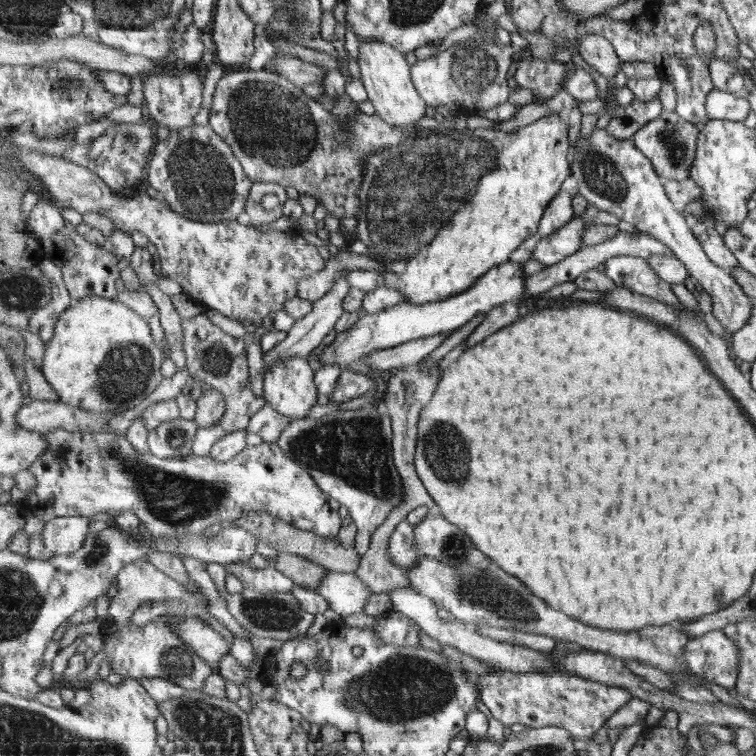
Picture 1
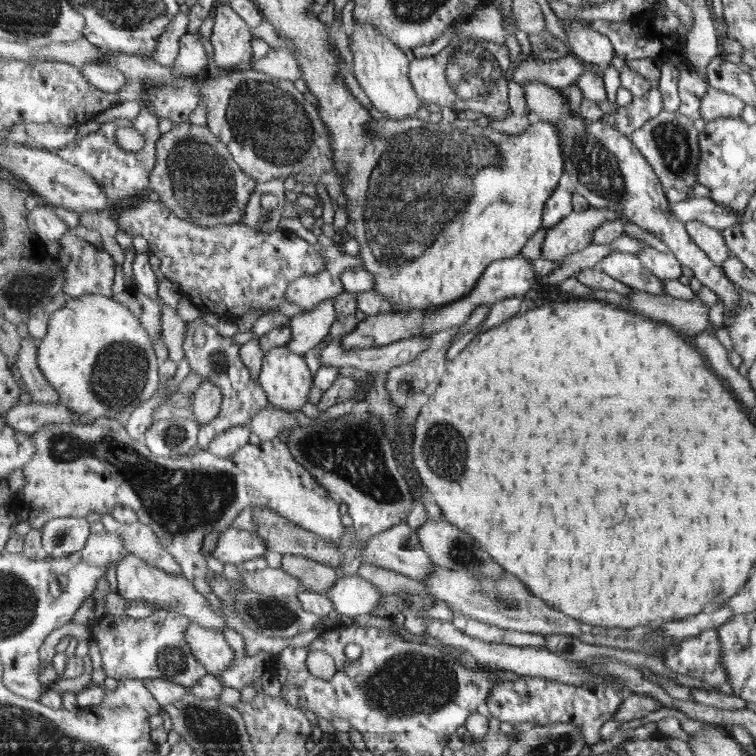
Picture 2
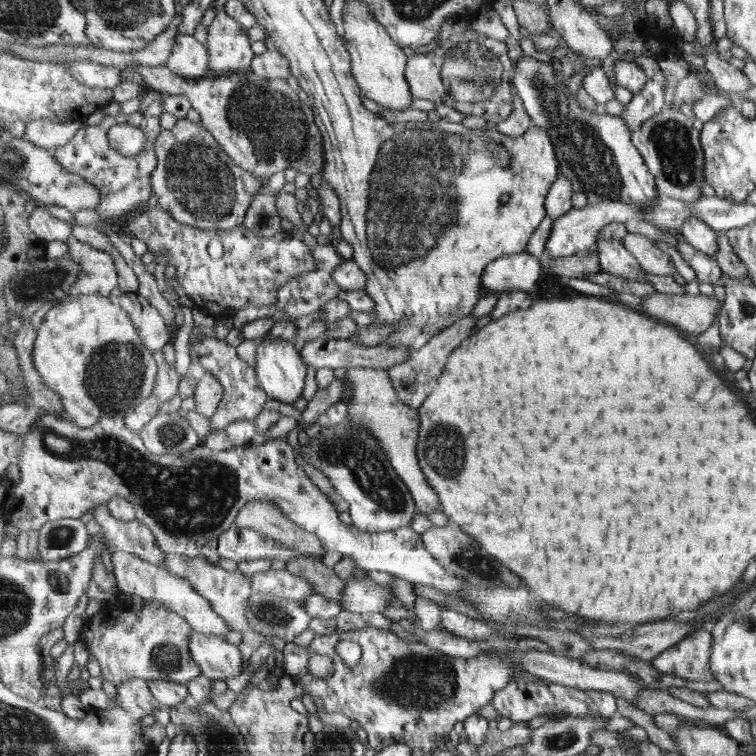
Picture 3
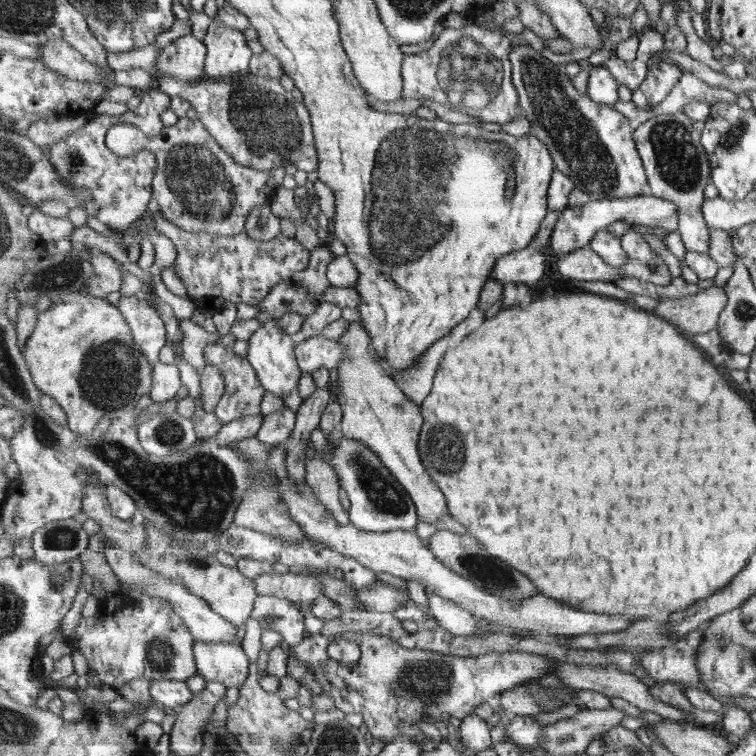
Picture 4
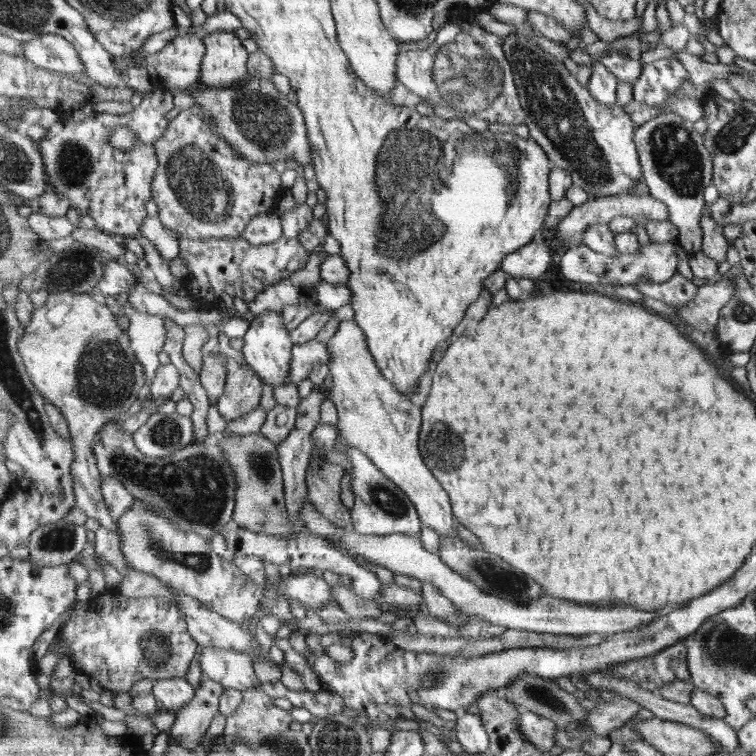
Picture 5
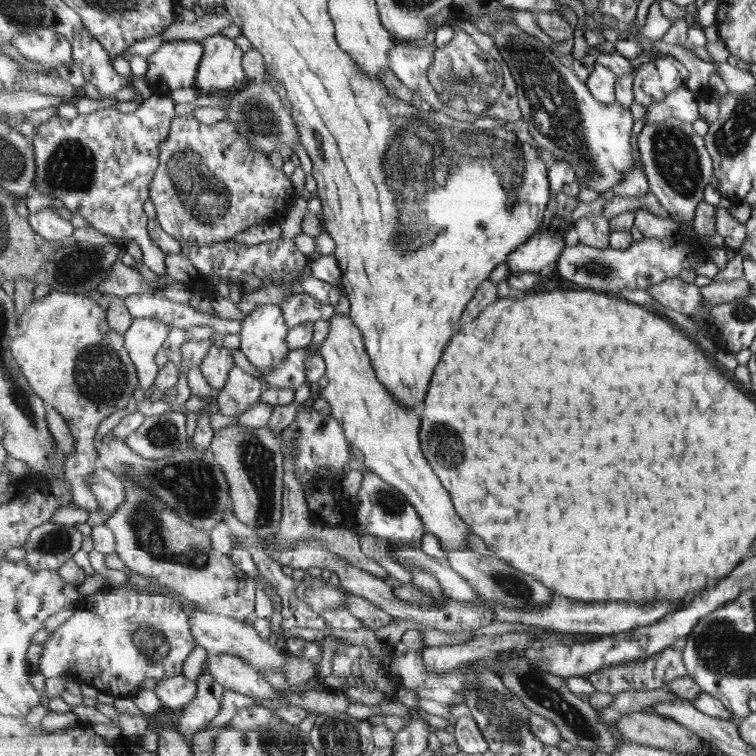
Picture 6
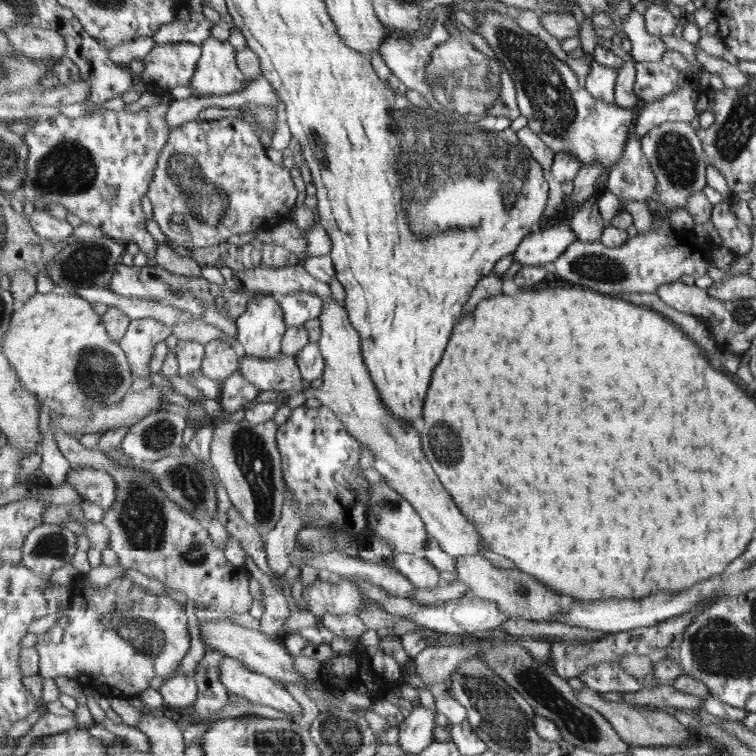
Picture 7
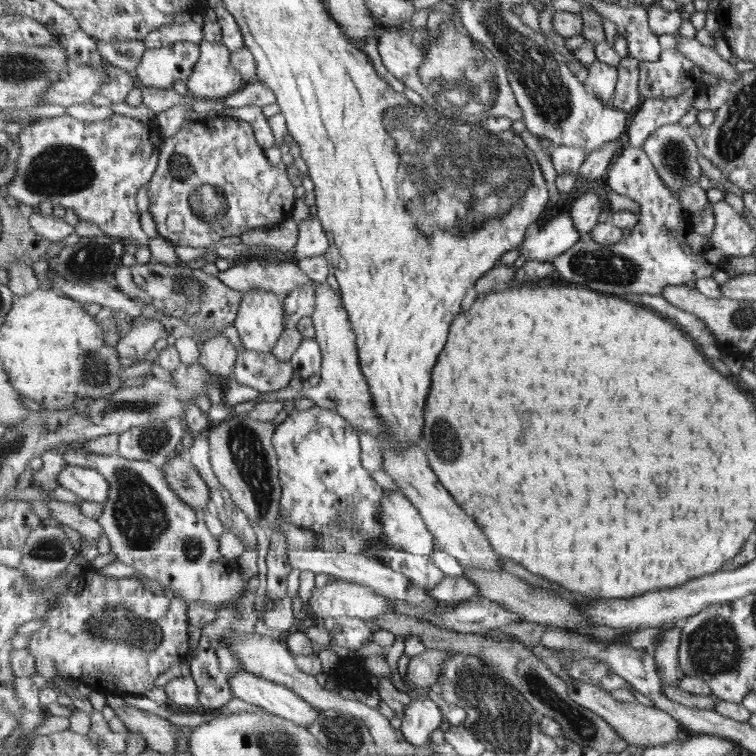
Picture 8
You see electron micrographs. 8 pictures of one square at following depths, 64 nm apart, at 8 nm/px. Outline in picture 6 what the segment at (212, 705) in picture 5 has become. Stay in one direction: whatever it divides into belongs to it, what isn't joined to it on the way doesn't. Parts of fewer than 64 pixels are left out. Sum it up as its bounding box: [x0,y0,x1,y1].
[177,666,224,739]

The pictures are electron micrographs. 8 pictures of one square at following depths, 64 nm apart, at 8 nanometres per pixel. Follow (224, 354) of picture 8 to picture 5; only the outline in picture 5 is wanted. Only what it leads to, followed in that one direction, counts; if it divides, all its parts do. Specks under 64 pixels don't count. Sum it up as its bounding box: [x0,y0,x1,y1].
[200,350,227,405]

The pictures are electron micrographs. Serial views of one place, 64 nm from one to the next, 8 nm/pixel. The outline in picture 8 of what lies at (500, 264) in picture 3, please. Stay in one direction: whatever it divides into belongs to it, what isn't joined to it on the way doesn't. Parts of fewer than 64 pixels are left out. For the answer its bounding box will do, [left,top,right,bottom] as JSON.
[520,214,580,262]

